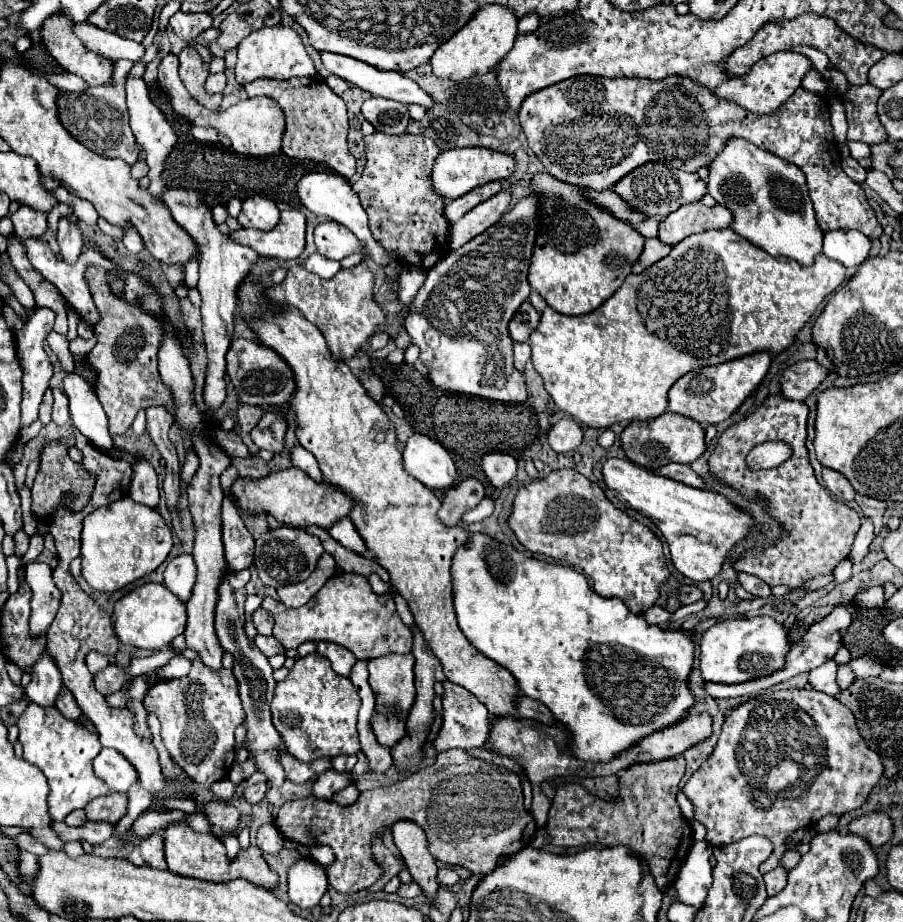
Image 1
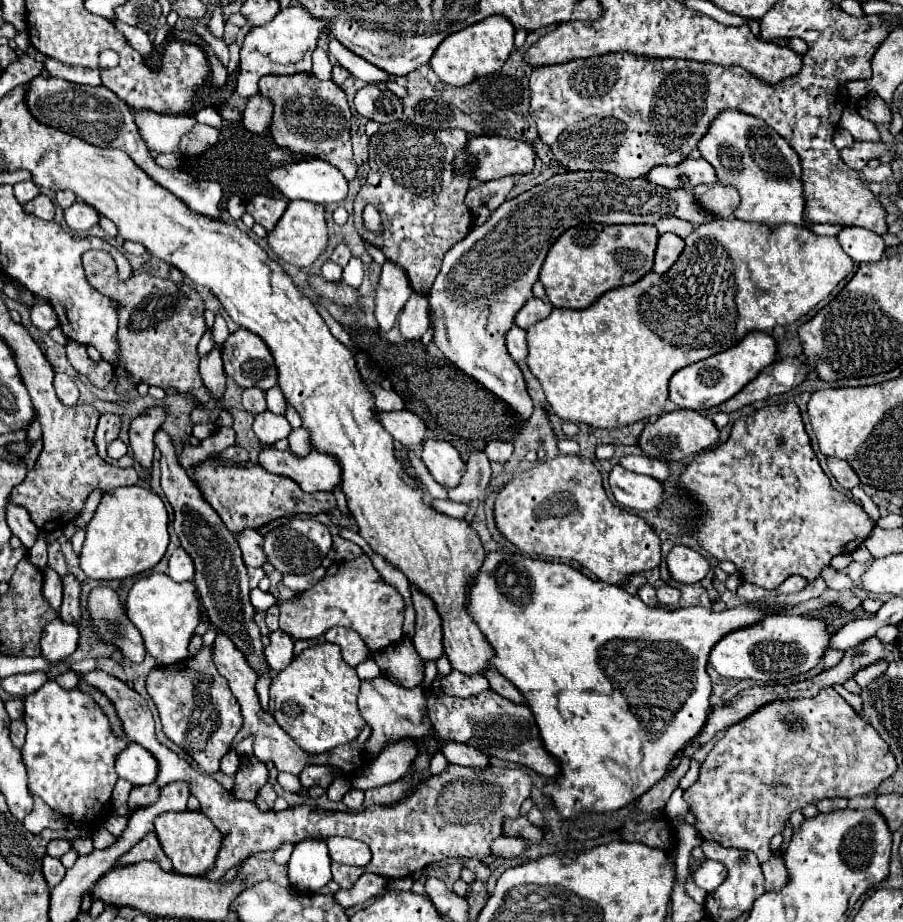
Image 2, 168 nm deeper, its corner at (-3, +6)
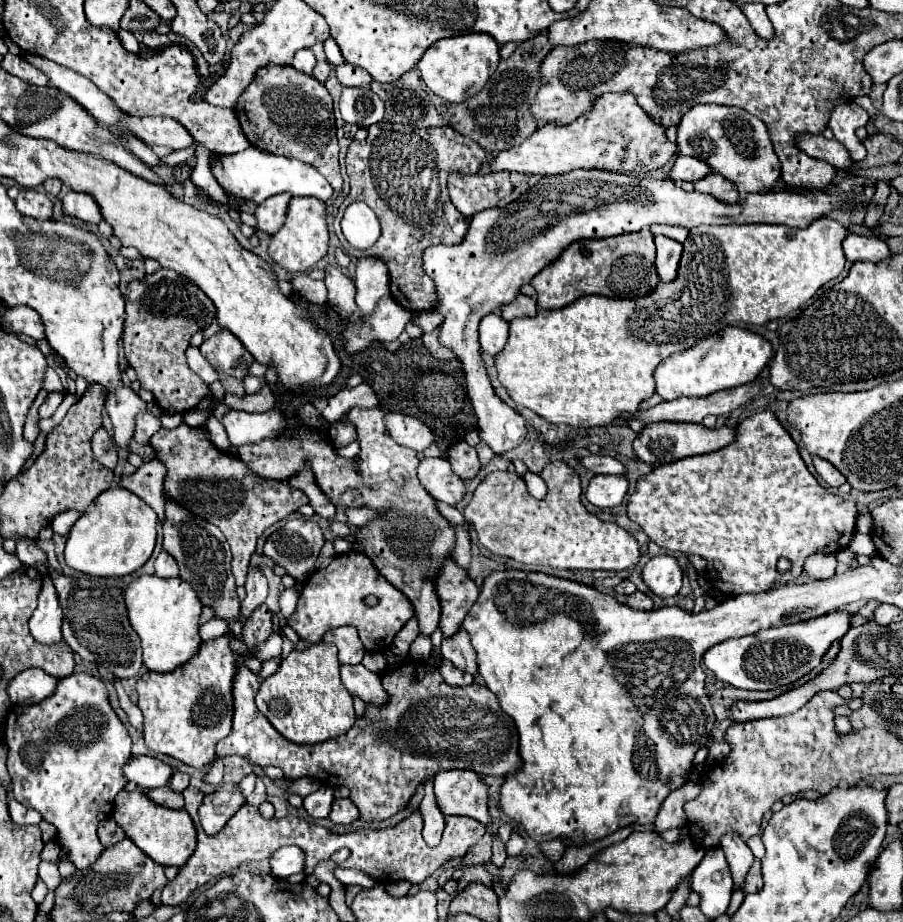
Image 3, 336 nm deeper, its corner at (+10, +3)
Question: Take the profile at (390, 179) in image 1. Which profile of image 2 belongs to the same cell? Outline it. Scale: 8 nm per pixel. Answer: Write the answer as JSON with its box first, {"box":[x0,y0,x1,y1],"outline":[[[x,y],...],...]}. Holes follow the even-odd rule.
{"box":[355,122,471,294],"outline":[[[393,122],[383,124],[377,134],[369,138],[369,174],[365,184],[361,186],[357,198],[355,198],[355,226],[361,238],[375,248],[379,248],[387,260],[399,264],[405,268],[411,288],[417,294],[427,294],[435,276],[439,274],[441,260],[445,252],[467,236],[471,226],[471,210],[463,204],[463,198],[469,188],[467,176],[455,176],[451,170],[453,158],[463,146],[467,144],[467,134],[463,130],[431,130],[421,128],[415,124],[405,122]],[[367,204],[373,204],[383,220],[383,232],[371,232],[363,224],[363,208]]]}

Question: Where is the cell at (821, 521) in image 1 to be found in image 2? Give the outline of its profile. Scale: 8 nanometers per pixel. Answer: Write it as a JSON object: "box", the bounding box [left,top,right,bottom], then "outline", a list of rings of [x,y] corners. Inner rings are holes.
{"box":[679,402,875,590],"outline":[[[793,402],[765,406],[751,416],[739,418],[727,442],[693,458],[681,474],[679,486],[685,486],[701,504],[701,522],[693,532],[701,546],[717,560],[729,560],[739,566],[745,582],[767,590],[775,590],[793,574],[815,580],[823,566],[829,566],[833,556],[857,550],[875,526],[861,504],[855,504],[851,498],[831,488],[811,448],[799,406]]]}

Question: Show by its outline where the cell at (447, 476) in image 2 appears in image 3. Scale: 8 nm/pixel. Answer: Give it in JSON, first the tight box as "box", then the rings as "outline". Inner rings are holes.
{"box":[418,457,466,507],"outline":[[[424,457],[418,467],[418,479],[422,487],[436,499],[446,505],[458,507],[466,495],[466,481],[462,481],[446,459]]]}

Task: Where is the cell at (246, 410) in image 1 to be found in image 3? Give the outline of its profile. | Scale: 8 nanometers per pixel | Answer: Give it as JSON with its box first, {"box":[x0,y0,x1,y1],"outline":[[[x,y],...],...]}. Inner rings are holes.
{"box":[244,377,266,393],"outline":[[[246,377],[244,379],[244,391],[246,393],[256,393],[266,385],[266,377]]]}

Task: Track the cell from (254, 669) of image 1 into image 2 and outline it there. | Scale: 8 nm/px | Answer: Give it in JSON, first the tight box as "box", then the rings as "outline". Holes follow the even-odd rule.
{"box":[155,432,269,674],"outline":[[[157,432],[155,446],[161,450],[161,460],[159,460],[159,464],[161,464],[161,488],[163,488],[165,498],[169,500],[169,504],[173,506],[173,512],[175,512],[173,528],[179,534],[183,550],[195,562],[195,580],[193,582],[197,586],[197,592],[199,592],[201,602],[205,606],[205,612],[209,616],[209,622],[233,640],[237,650],[241,650],[245,654],[249,666],[257,674],[263,674],[269,666],[267,666],[267,660],[263,654],[259,628],[253,622],[255,610],[249,602],[247,568],[241,560],[241,550],[235,542],[235,536],[225,528],[219,514],[203,498],[199,486],[187,476],[187,472],[179,464],[171,438],[165,432]]]}

